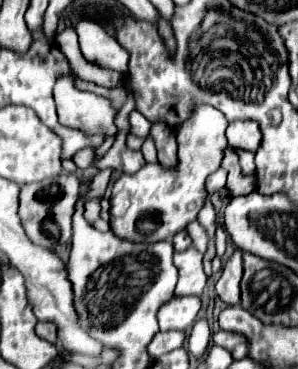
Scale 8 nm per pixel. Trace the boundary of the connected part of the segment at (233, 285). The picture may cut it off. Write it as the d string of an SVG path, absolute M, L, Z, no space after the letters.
M236 250L226 266L222 268L222 276L216 282L216 294L226 304L240 304L240 278L242 278L242 252Z

